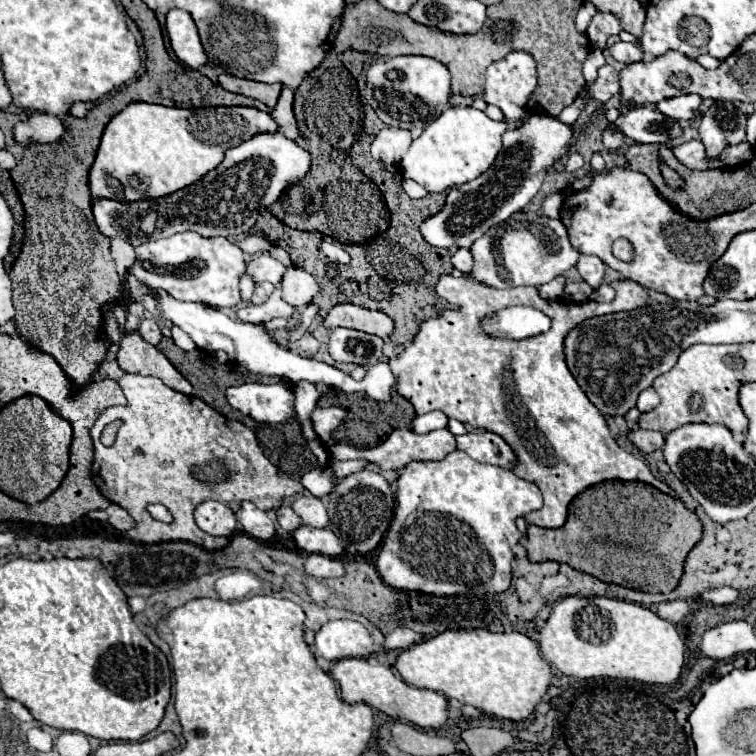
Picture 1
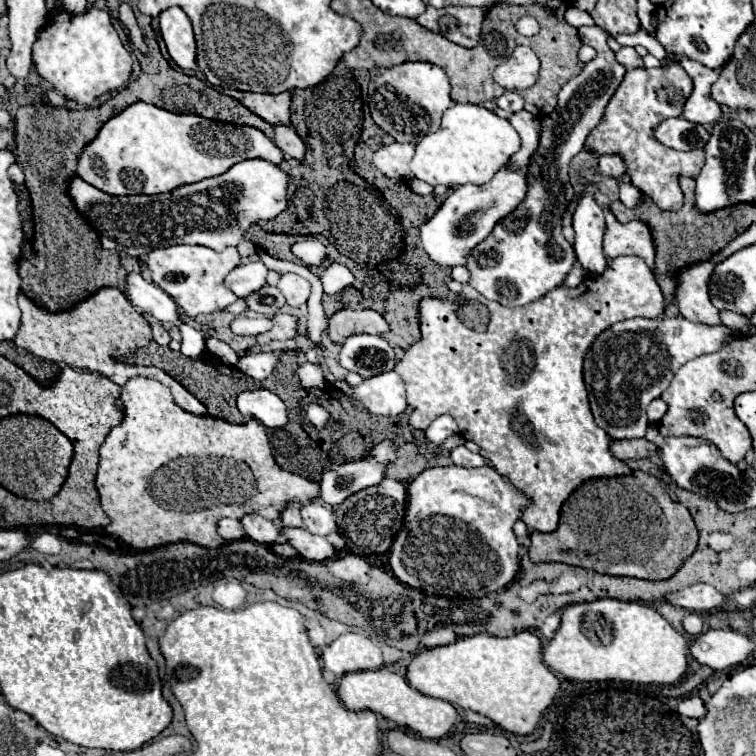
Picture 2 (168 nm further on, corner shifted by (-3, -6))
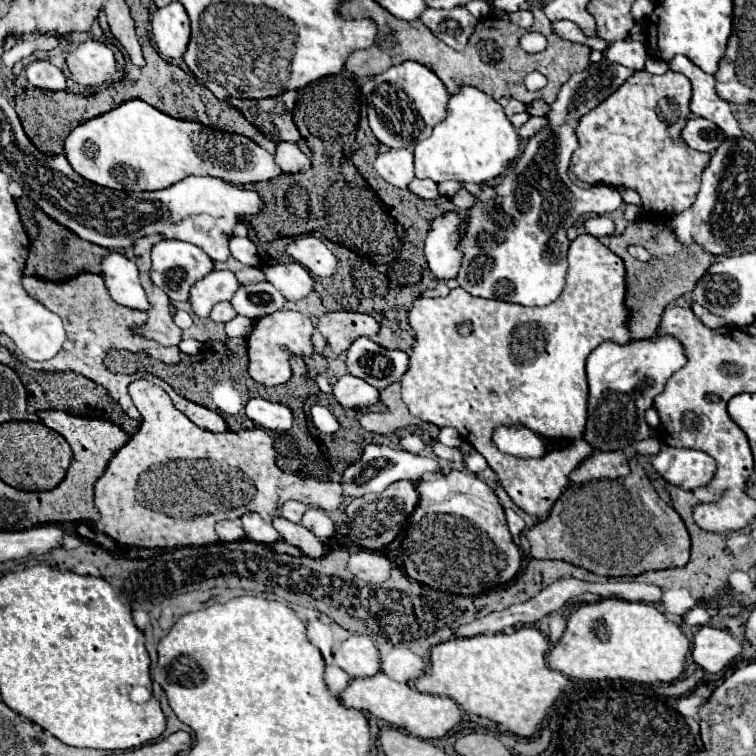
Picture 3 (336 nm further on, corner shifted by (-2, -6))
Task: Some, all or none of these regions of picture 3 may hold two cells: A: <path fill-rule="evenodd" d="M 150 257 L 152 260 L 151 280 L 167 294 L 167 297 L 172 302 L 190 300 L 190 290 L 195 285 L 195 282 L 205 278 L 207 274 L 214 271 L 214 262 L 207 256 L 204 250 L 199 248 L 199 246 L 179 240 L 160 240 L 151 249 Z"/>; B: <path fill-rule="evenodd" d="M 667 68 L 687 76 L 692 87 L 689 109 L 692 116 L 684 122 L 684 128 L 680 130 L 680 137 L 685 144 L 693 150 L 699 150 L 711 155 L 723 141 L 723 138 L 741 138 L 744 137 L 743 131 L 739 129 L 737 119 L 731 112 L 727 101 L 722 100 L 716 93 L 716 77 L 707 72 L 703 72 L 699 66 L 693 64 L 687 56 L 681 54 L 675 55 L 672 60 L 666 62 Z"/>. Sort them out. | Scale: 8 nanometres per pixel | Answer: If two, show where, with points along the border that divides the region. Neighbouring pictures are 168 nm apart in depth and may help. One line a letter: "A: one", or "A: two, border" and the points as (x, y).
A: one
B: two, border (692, 116), (704, 117), (712, 121), (726, 136)

